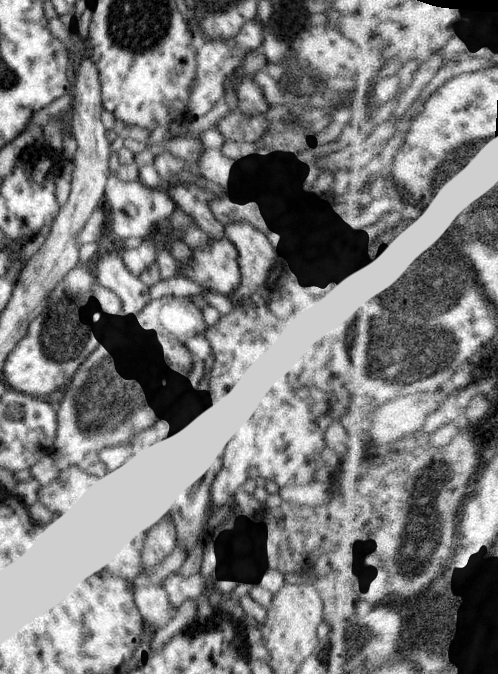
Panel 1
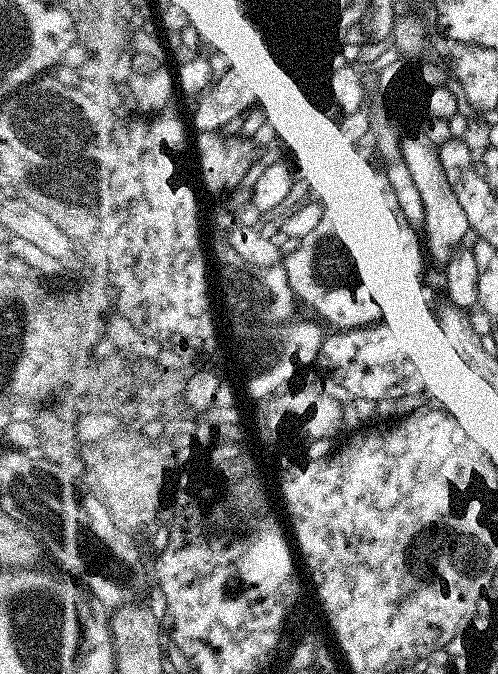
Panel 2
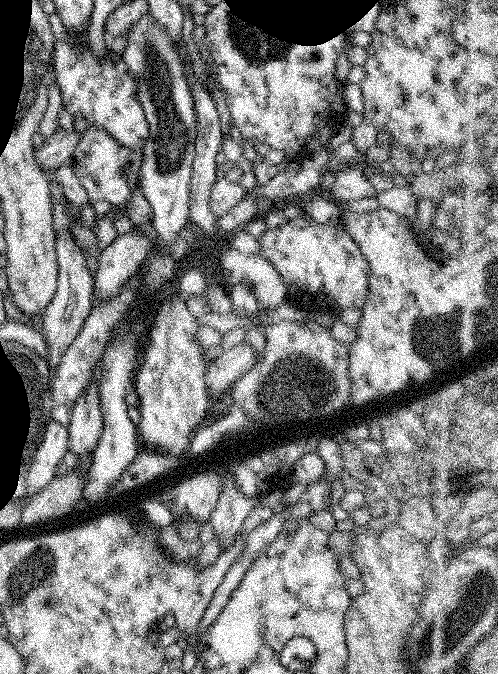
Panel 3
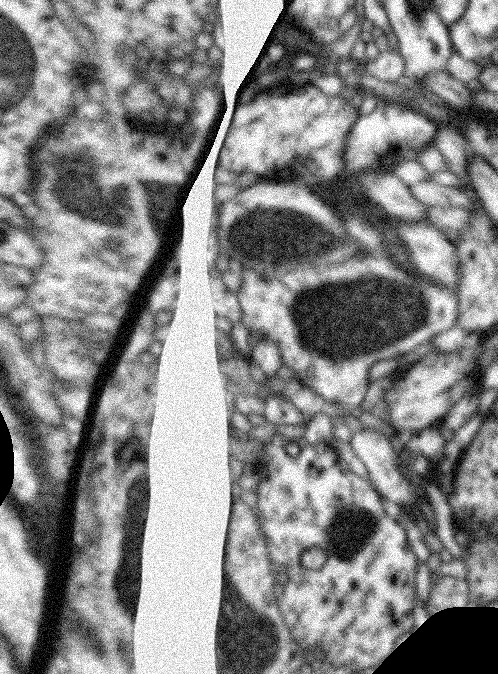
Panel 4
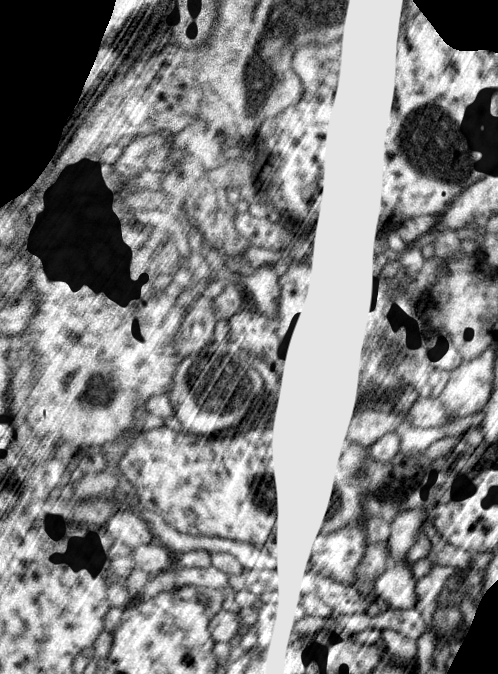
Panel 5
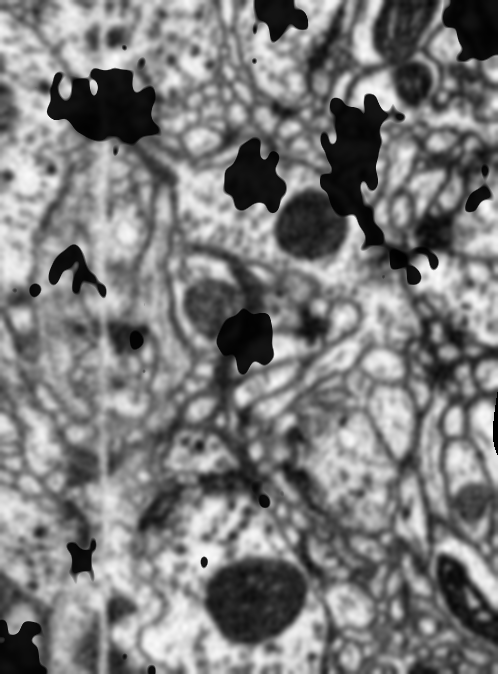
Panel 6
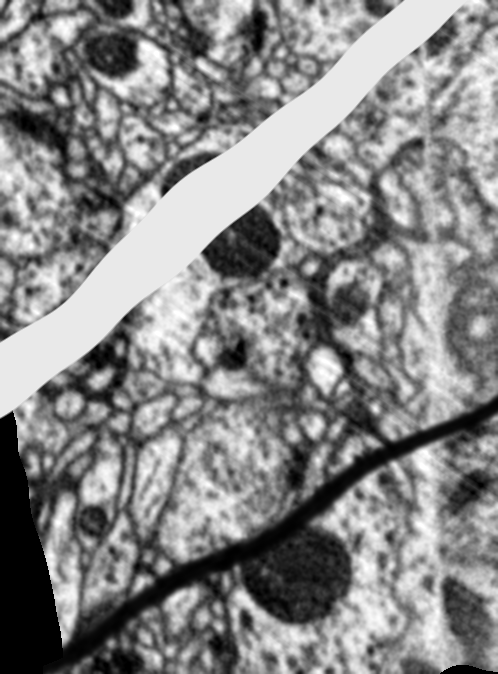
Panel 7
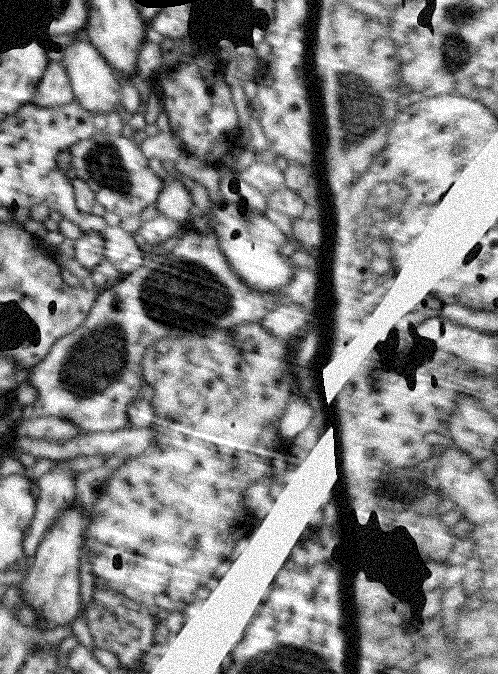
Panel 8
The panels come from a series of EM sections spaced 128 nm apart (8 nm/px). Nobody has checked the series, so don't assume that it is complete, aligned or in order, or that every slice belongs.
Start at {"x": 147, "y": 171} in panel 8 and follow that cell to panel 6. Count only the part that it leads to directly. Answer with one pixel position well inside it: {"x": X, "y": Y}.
{"x": 401, "y": 94}

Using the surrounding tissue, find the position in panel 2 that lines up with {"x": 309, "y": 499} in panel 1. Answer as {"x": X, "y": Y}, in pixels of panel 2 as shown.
{"x": 127, "y": 347}

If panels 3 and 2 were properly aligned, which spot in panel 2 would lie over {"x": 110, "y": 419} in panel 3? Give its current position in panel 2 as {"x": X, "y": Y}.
{"x": 443, "y": 306}

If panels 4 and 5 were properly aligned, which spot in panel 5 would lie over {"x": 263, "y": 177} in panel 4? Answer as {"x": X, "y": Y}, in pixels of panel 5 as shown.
{"x": 201, "y": 442}

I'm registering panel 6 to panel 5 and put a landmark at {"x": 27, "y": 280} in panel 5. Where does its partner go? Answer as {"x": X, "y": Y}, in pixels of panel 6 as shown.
{"x": 6, "y": 317}

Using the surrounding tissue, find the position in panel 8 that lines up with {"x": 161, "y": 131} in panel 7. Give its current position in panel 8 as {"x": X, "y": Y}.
{"x": 130, "y": 233}

